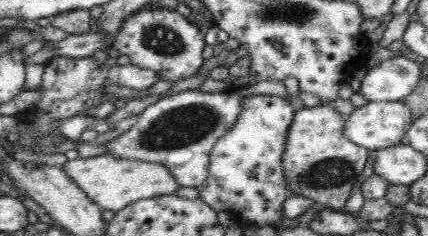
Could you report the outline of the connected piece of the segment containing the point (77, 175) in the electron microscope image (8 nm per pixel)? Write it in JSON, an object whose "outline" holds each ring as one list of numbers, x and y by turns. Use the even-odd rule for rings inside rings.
{"outline":[[107,155,82,157,68,160,61,168,65,174,99,207,104,210,120,211,140,199,174,194,181,187,173,175,161,163,116,159]]}

